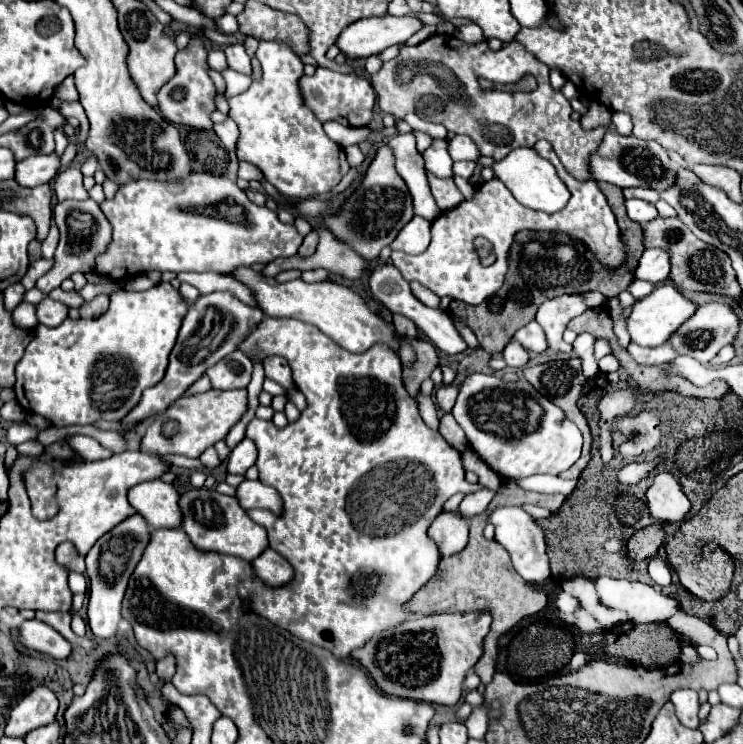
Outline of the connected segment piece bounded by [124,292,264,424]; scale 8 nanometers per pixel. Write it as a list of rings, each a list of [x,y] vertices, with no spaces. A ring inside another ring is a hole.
[[[212,292],[206,296],[200,296],[190,308],[188,314],[184,316],[176,346],[170,354],[170,364],[166,370],[166,376],[152,388],[144,390],[142,400],[138,406],[124,418],[124,422],[136,424],[142,422],[144,418],[150,418],[158,412],[164,412],[174,400],[178,400],[190,384],[194,384],[208,366],[216,364],[220,358],[236,350],[236,346],[256,328],[256,324],[262,320],[264,312],[262,310],[244,310],[246,306],[232,294],[232,292]],[[214,314],[214,320],[210,322],[206,316]]]

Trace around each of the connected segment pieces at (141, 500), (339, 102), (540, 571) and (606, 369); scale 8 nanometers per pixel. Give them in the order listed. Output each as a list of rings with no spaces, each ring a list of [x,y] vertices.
[[[148,480],[128,490],[128,500],[150,528],[178,528],[182,512],[178,508],[178,490],[162,480]]]
[[[318,66],[312,76],[300,78],[300,90],[302,90],[304,104],[322,122],[336,120],[344,126],[360,128],[360,126],[366,126],[372,118],[372,106],[374,106],[374,100],[376,100],[376,92],[374,92],[372,84],[358,74],[340,74],[340,72]]]
[[[498,506],[490,514],[492,524],[496,526],[496,540],[510,552],[512,564],[516,572],[532,584],[544,584],[550,578],[550,568],[546,560],[546,544],[544,544],[544,532],[536,526],[534,518],[521,507]]]
[[[612,354],[604,356],[604,358],[598,362],[598,366],[600,366],[600,372],[604,372],[604,374],[610,374],[610,372],[618,372],[618,368],[620,368],[618,360],[616,360]]]

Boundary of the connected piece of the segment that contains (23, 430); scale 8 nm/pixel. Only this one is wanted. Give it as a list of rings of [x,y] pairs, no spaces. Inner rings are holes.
[[[14,424],[10,430],[8,430],[8,442],[10,444],[22,444],[26,440],[36,440],[38,436],[38,430],[34,426],[28,426],[28,424]]]

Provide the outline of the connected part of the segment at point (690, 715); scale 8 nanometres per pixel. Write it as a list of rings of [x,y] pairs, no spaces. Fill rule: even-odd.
[[[676,690],[670,694],[670,702],[676,710],[680,724],[688,728],[698,728],[698,692],[696,690]]]

